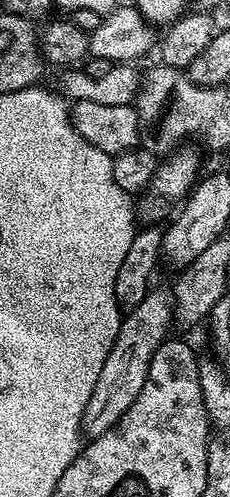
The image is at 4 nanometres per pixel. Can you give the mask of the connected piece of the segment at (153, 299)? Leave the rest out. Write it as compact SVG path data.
M154 288L139 303L139 307L128 310L122 316L119 335L115 335L115 343L103 363L103 371L99 371L99 379L95 379L95 387L91 391L91 399L87 399L87 407L81 416L81 431L86 438L92 439L103 435L139 399L139 391L143 391L143 383L147 381L147 371L151 367L151 359L155 351L167 339L165 328L171 325L171 314L174 300L168 292Z

